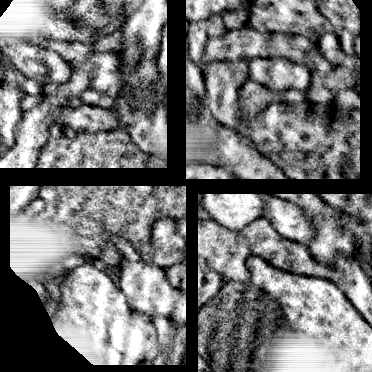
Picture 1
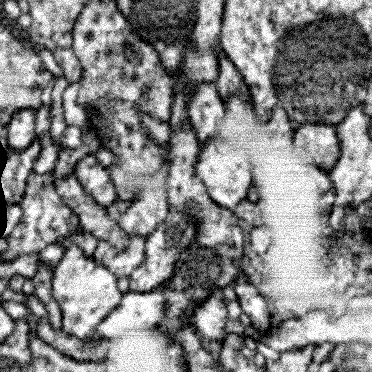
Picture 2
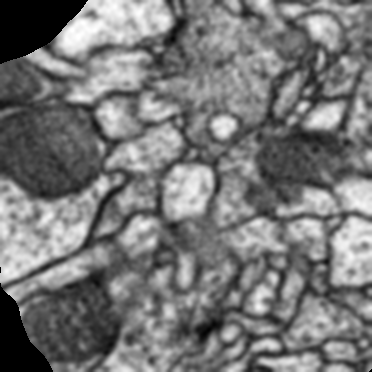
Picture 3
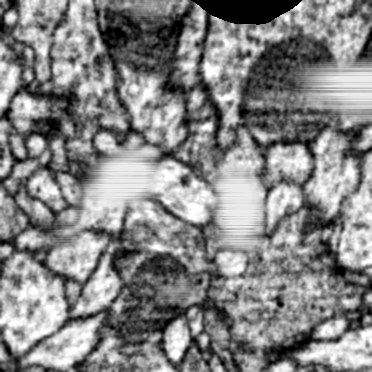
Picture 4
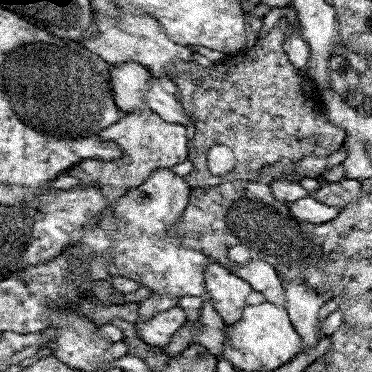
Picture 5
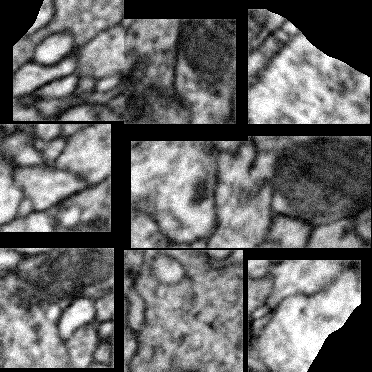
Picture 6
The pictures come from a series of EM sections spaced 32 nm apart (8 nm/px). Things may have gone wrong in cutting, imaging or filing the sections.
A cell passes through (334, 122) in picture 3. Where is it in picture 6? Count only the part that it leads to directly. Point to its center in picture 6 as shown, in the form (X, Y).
(81, 312)

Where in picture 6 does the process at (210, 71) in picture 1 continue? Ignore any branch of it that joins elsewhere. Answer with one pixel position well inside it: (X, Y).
(164, 169)

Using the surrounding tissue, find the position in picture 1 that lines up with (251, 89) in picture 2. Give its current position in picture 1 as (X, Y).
(278, 271)

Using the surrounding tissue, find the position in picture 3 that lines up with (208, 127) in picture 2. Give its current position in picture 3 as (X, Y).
(158, 221)

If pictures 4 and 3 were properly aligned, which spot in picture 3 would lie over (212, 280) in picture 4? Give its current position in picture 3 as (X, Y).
(250, 128)

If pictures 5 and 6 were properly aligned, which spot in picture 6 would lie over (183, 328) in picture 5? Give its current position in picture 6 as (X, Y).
(34, 131)

